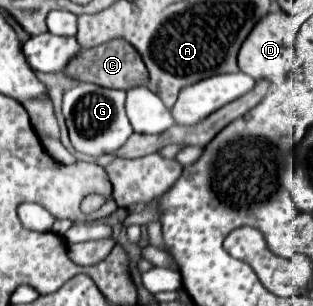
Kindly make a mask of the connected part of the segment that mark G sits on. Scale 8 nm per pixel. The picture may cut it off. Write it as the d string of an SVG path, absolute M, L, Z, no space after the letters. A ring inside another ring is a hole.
M80 82L78 86L70 88L62 100L62 114L66 118L74 150L88 156L102 156L114 154L118 148L122 148L134 132L124 110L124 102L126 102L124 90L110 90L88 82Z

